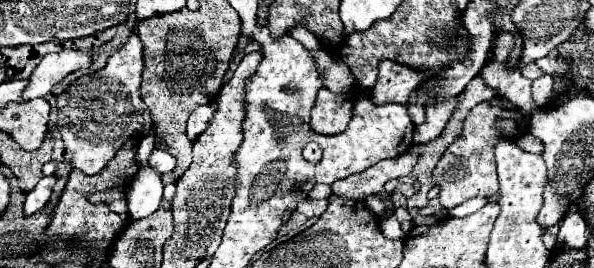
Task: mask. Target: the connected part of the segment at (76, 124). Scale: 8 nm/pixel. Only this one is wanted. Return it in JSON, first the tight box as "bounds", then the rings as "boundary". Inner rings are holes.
{"bounds":[57,33,151,175],"boundary":[[[133,33],[129,37],[129,41],[109,57],[105,69],[77,79],[65,93],[61,93],[57,97],[57,129],[63,135],[65,147],[73,153],[73,167],[83,171],[85,175],[99,173],[115,157],[115,153],[125,145],[125,141],[131,139],[133,135],[141,133],[141,137],[143,137],[143,135],[149,133],[149,129],[151,129],[151,111],[143,103],[141,93],[139,93],[143,65],[145,65],[145,61],[143,61],[143,43]]]}

